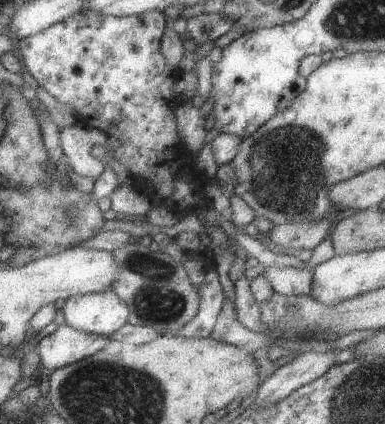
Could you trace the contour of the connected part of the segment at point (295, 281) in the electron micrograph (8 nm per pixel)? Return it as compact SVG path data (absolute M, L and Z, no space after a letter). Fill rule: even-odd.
M273 266L266 268L265 278L273 285L276 293L282 295L309 296L313 290L313 272L306 268L285 268Z

